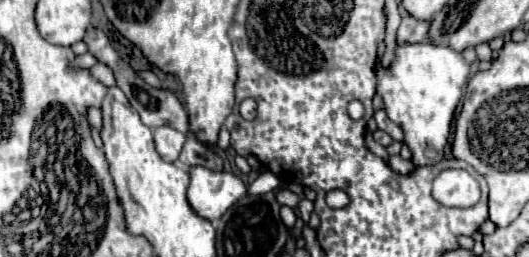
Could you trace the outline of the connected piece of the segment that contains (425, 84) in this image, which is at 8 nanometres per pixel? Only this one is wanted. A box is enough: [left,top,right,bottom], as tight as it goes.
[377,40,469,166]

